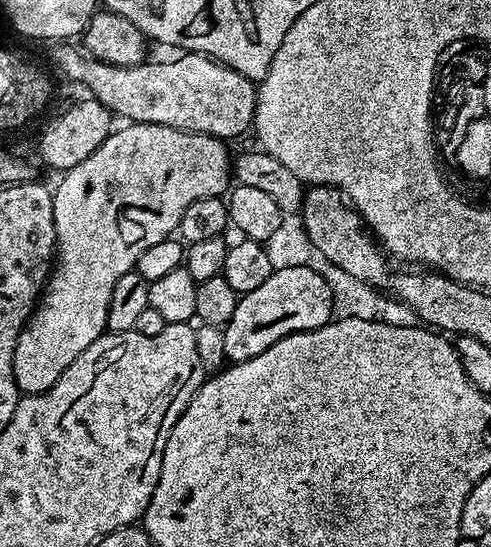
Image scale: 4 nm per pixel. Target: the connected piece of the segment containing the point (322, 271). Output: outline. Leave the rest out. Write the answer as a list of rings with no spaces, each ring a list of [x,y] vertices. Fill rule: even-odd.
[[[285,214],[281,218],[277,230],[270,235],[270,239],[265,241],[264,246],[273,270],[306,266],[326,279],[327,286],[330,287],[331,291],[332,313],[337,320],[366,319],[367,321],[383,321],[390,323],[391,326],[417,326],[419,324],[419,317],[408,305],[385,295],[375,286],[362,282],[354,275],[347,274],[337,264],[330,263],[326,259],[326,255],[323,255],[322,251],[310,243],[309,236],[306,235],[303,218],[299,214]]]

